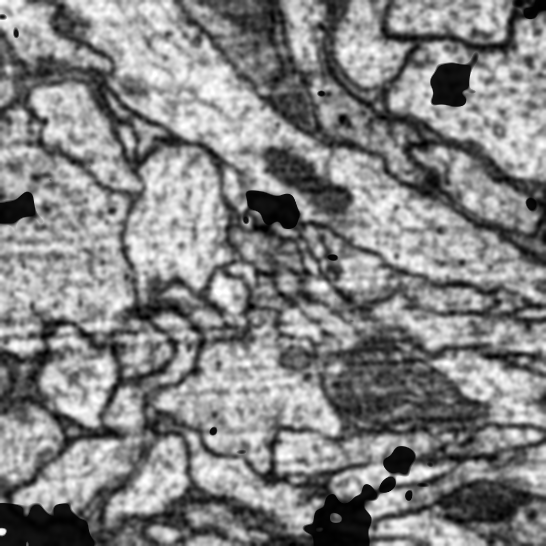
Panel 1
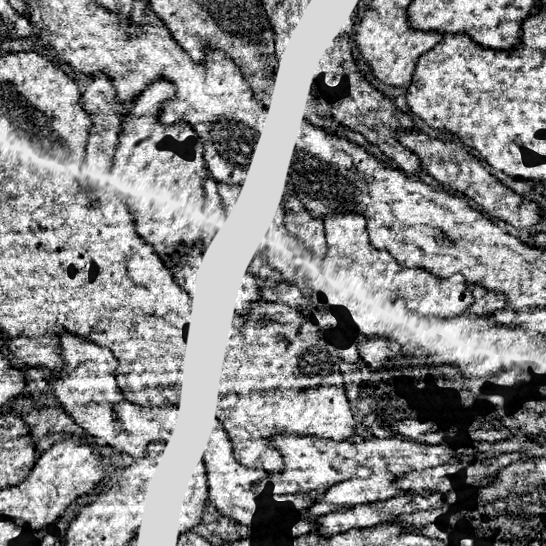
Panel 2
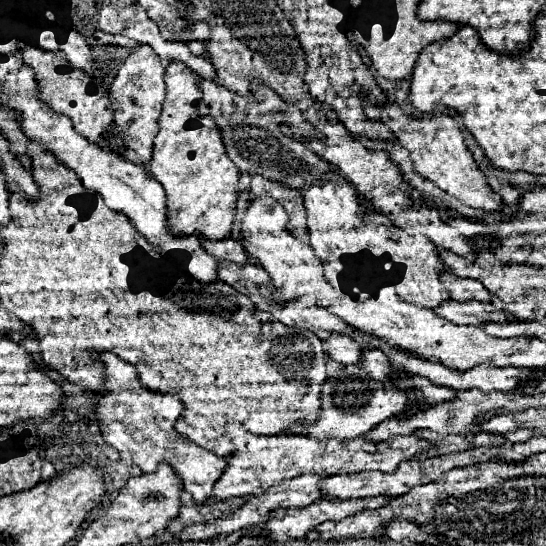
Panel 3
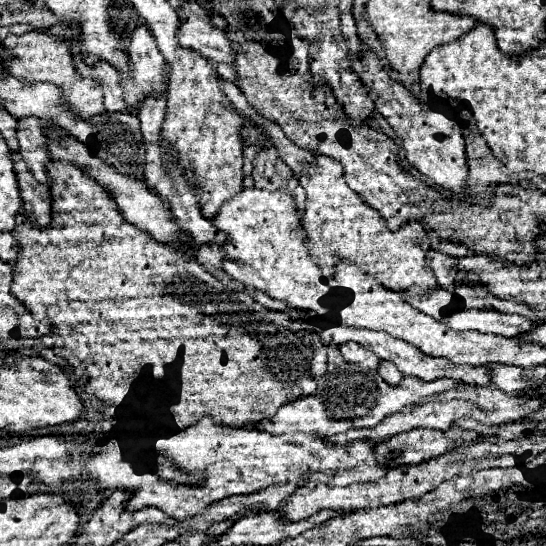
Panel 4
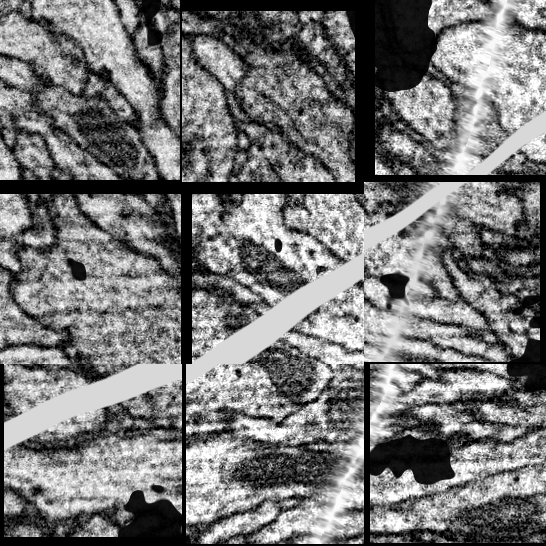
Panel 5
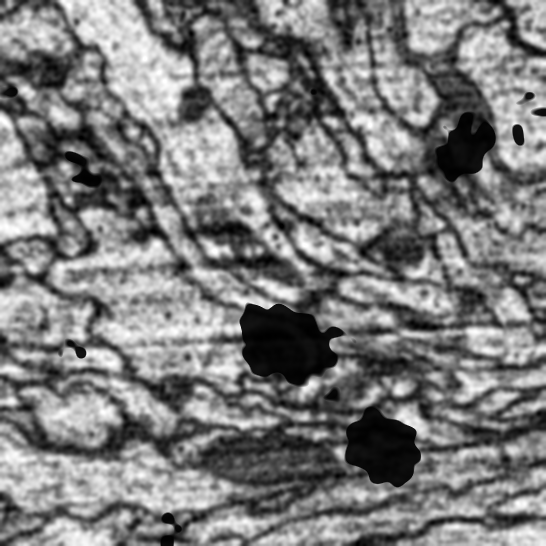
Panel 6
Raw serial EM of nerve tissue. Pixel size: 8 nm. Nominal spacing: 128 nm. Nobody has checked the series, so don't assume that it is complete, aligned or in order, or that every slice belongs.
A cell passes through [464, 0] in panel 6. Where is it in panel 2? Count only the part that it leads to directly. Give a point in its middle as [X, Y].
[387, 42]

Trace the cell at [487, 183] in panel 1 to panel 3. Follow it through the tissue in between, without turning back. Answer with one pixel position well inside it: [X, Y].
[439, 155]

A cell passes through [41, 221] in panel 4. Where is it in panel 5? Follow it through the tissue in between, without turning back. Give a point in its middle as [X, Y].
[41, 236]

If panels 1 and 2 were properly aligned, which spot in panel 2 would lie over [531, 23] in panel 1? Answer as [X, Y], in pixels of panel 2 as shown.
[531, 22]

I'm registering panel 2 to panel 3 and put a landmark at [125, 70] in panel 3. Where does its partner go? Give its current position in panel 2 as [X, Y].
[100, 62]

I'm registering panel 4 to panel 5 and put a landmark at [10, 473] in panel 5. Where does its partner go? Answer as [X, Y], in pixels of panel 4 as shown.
[4, 466]

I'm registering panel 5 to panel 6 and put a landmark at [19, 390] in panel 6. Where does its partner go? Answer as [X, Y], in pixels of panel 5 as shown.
[13, 377]

